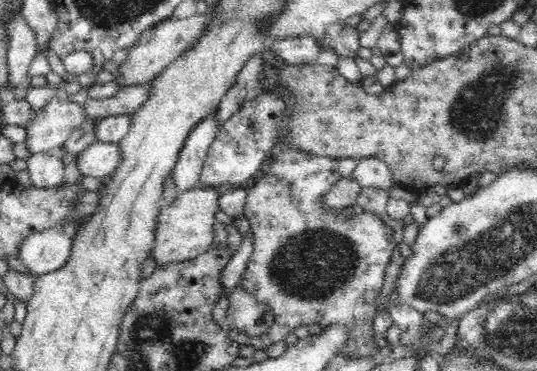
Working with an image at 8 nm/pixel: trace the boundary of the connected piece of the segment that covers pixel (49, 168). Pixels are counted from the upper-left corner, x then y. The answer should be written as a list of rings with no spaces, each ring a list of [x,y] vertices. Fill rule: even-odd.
[[[58,153],[31,154],[27,162],[27,171],[34,187],[58,187],[62,183],[65,164]]]

